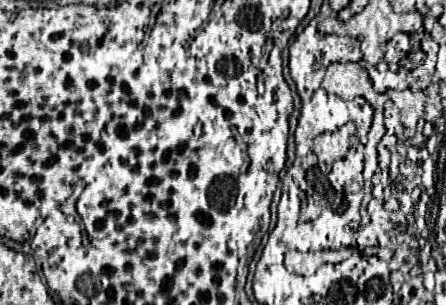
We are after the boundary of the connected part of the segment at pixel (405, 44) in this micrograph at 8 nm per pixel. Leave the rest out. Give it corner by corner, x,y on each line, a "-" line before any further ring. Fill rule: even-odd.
403,32
396,34
387,43
385,58
389,63
398,63
411,47
413,38
402,38
402,35

